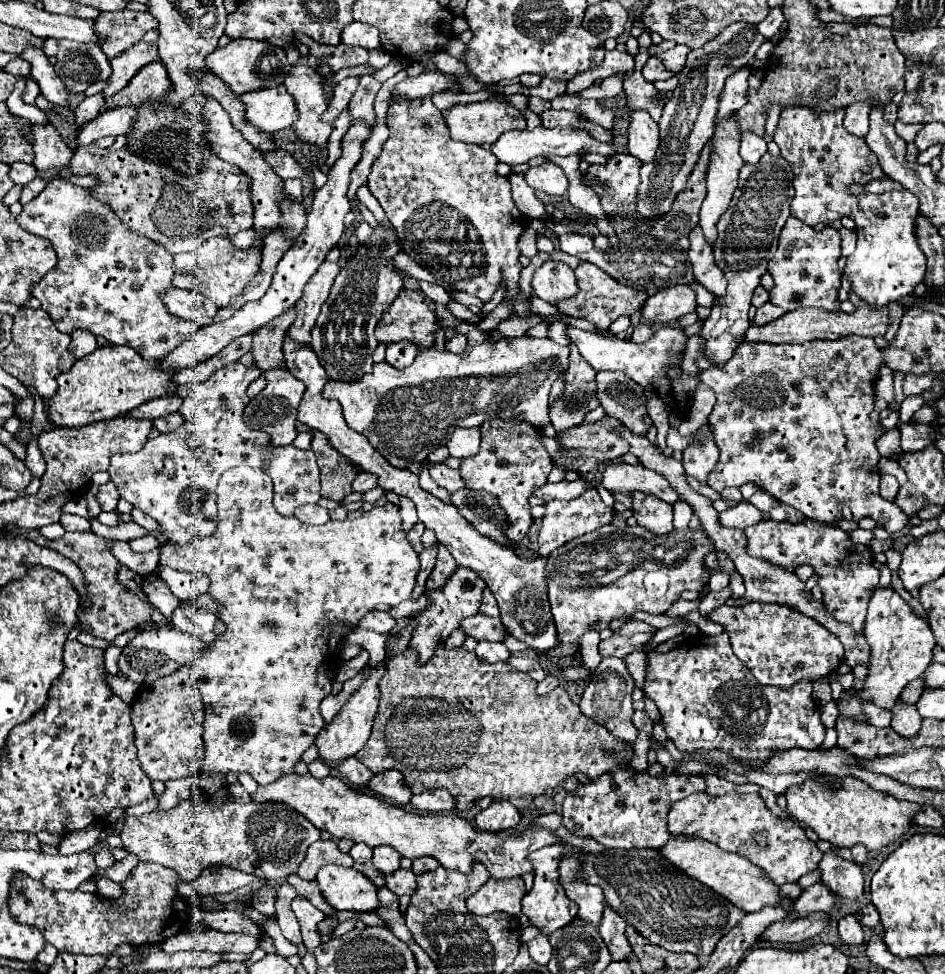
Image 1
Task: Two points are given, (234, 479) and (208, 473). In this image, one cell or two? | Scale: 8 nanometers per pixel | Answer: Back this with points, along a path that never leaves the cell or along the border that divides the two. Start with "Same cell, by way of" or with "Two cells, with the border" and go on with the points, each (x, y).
Two cells, with the border (218, 516), (216, 487), (225, 470), (230, 470), (237, 466), (258, 468), (272, 478), (273, 490)

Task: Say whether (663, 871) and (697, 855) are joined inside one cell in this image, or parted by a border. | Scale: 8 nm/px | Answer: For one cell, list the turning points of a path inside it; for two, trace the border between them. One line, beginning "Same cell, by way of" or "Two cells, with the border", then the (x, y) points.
Two cells, with the border (658, 849), (658, 851), (661, 851), (662, 857), (666, 858), (666, 861), (674, 864), (674, 867), (683, 871), (692, 879), (703, 883)

